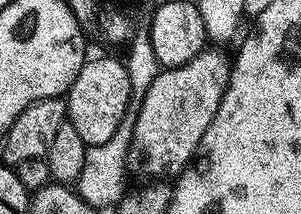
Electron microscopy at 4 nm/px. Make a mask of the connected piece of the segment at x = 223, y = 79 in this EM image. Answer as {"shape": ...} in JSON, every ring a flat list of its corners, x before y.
{"shape":[[211,50,200,52,191,62,187,62,178,68,166,68,161,70,147,90,143,98,142,109,139,110,138,121,135,122,132,147,141,155,141,172,151,178,176,178,189,167,197,148,201,144,203,134,207,126,215,118,219,110,219,102,223,98,225,88,229,85,230,65]]}

